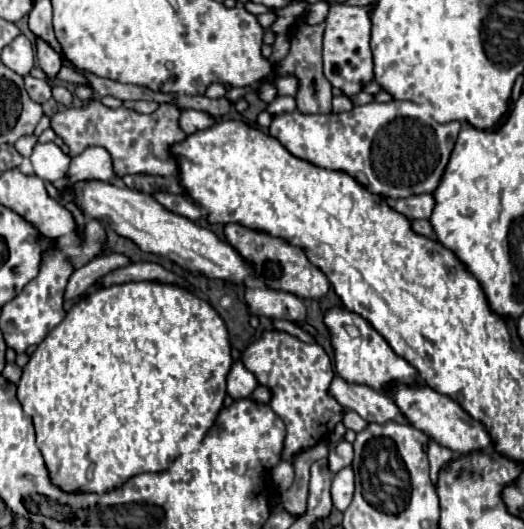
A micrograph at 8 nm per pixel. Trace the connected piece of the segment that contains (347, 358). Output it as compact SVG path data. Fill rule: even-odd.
M333 307L333 309L325 311L323 323L331 333L331 347L335 353L335 373L339 377L343 377L345 381L367 385L377 391L385 389L385 385L389 385L389 381L415 381L417 371L403 357L399 357L391 349L387 339L383 335L379 335L369 325L369 321L365 321L361 315L347 311L345 307ZM347 329L357 329L359 335L353 337L347 333Z

